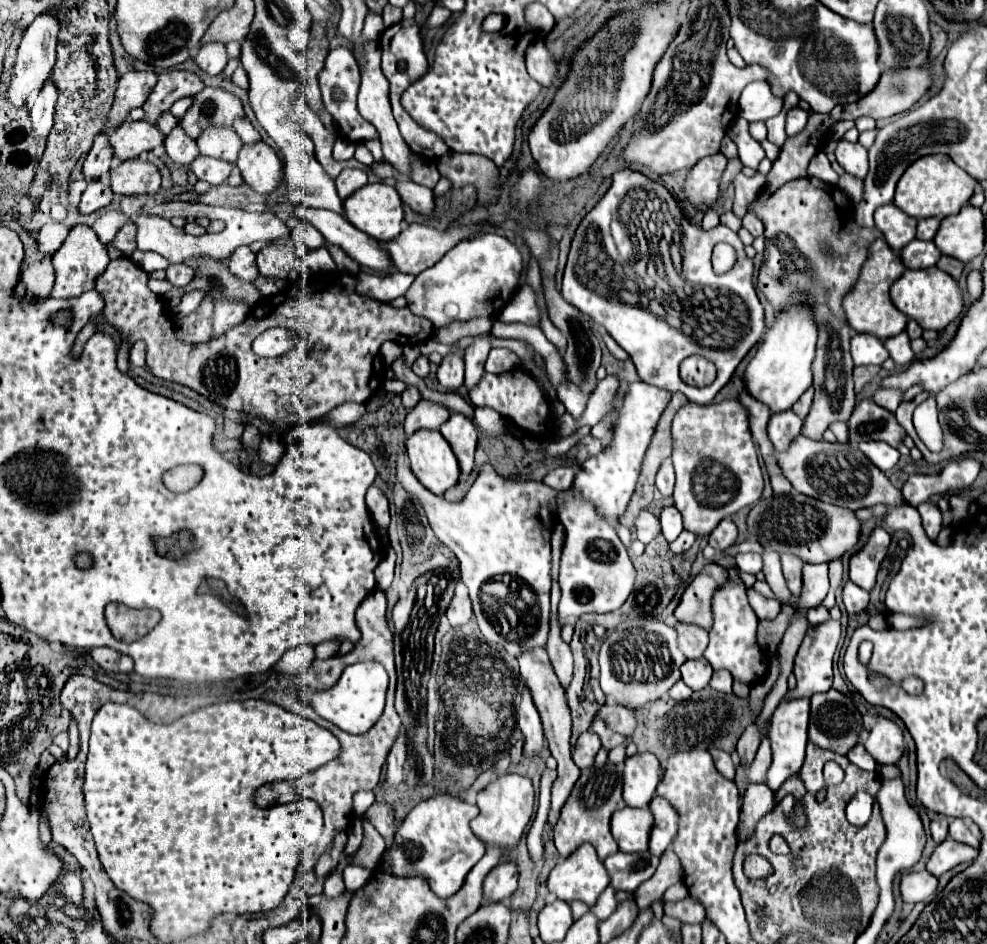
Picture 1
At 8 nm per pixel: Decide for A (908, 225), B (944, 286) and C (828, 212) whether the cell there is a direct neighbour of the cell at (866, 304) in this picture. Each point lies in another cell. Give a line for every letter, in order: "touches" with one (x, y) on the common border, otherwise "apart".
A: touches (889, 245)
B: touches (891, 298)
C: touches (854, 285)

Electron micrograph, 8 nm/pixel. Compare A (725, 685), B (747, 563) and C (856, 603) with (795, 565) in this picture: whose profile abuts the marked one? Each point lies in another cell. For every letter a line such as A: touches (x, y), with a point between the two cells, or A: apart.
A: apart
B: apart
C: apart

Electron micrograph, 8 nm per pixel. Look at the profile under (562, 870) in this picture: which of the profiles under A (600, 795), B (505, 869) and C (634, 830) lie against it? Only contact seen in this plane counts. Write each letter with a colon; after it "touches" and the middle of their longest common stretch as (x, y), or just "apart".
A: touches (579, 846)
B: apart
C: apart

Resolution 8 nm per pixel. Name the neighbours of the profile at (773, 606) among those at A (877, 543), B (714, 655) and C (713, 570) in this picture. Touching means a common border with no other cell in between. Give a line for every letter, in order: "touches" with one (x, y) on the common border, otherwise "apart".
A: apart
B: touches (751, 606)
C: apart

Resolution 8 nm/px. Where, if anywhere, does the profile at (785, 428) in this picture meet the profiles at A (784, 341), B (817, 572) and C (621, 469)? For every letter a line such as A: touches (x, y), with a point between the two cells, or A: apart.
A: touches (781, 411)
B: apart
C: apart

